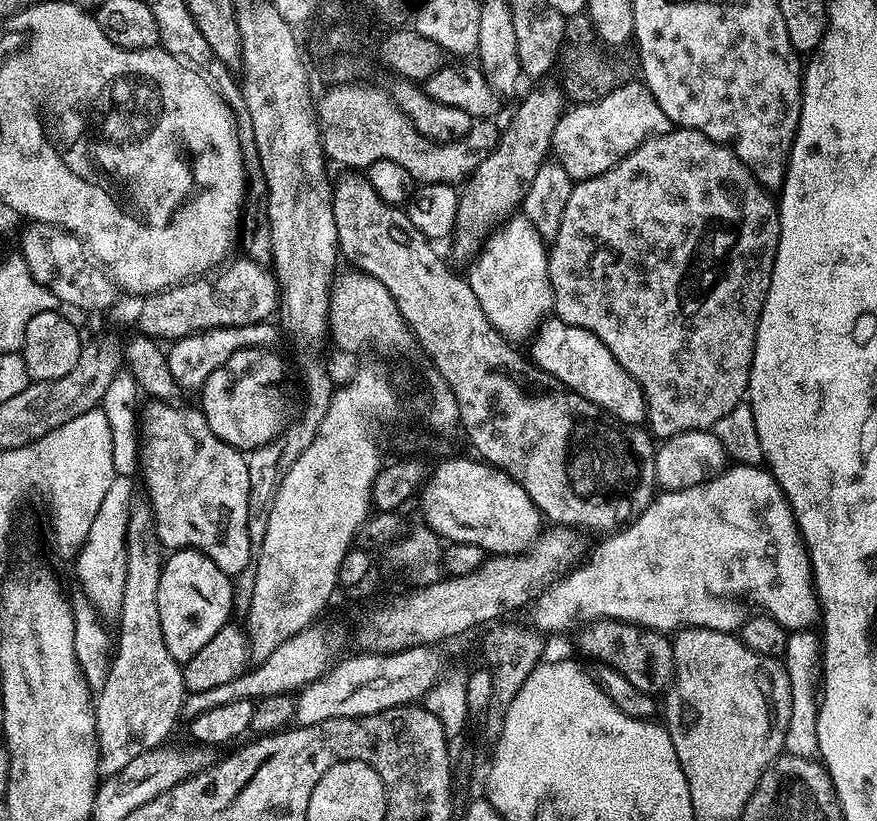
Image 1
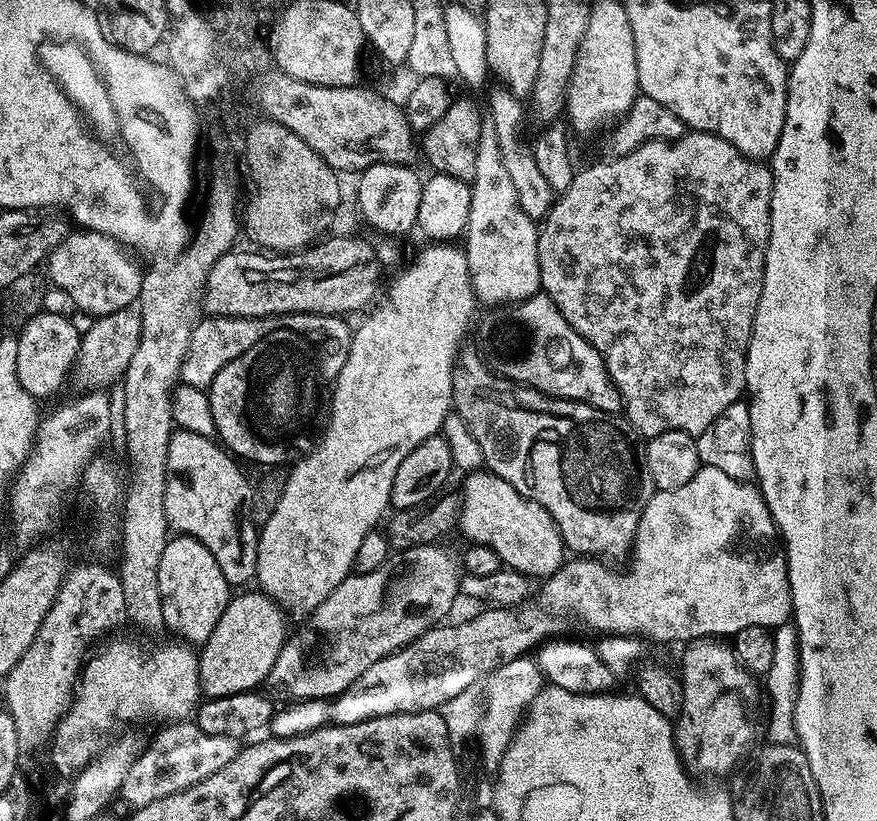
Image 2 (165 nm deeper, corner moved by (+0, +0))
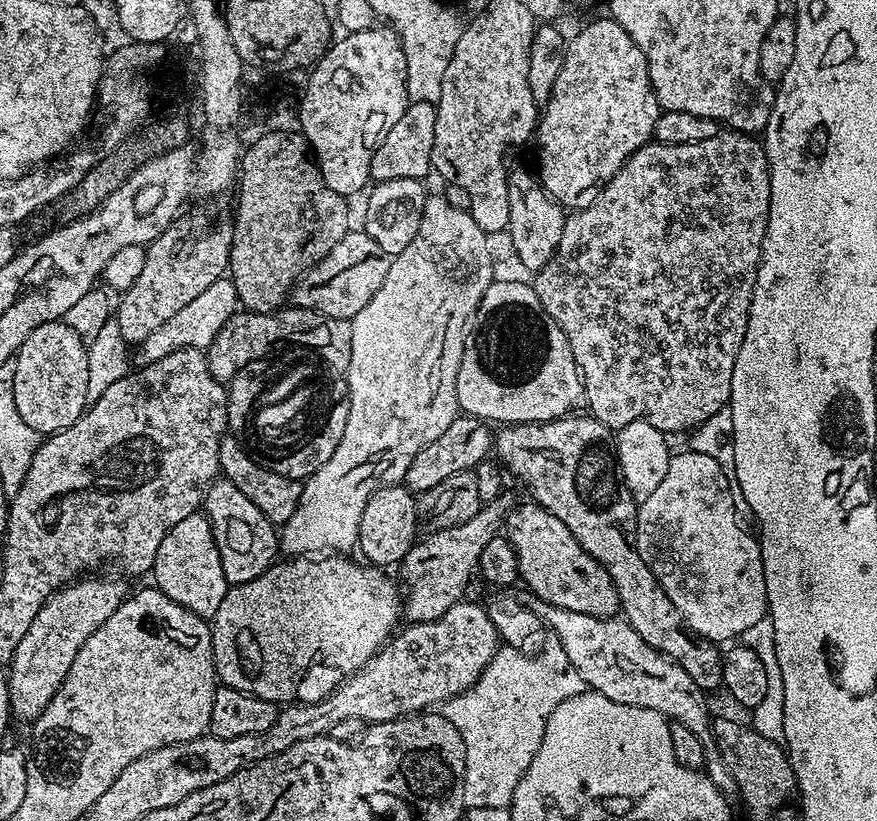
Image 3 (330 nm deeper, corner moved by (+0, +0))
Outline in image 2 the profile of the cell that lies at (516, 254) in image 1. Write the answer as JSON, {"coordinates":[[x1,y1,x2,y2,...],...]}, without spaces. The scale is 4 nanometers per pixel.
{"coordinates":[[491,118,481,119,480,141,478,142,478,158,474,162,474,178,470,182,472,197,470,198,470,218,462,247,468,259,468,269,472,279,472,291,477,301,488,306,516,304,537,295,541,291,540,271,538,270,538,235,537,225,522,210,518,202,518,194,509,178,506,166,502,166,502,158,498,154,498,138,494,135,494,122]]}

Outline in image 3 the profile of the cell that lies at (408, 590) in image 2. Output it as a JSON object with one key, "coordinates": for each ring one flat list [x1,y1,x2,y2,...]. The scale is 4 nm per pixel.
{"coordinates":[[501,494,496,500,482,506,478,514,470,518,470,522,462,522,462,526,450,526,446,530,428,532,425,540,424,537,417,539,398,566,401,576,399,579,406,589,402,600,402,612,411,623,421,624,442,618,442,614,446,614,450,606,465,599,464,591,467,590,472,576,474,580,474,573,479,569,482,549,488,545,490,538,501,535,508,513,513,507,514,501,508,494]]}

